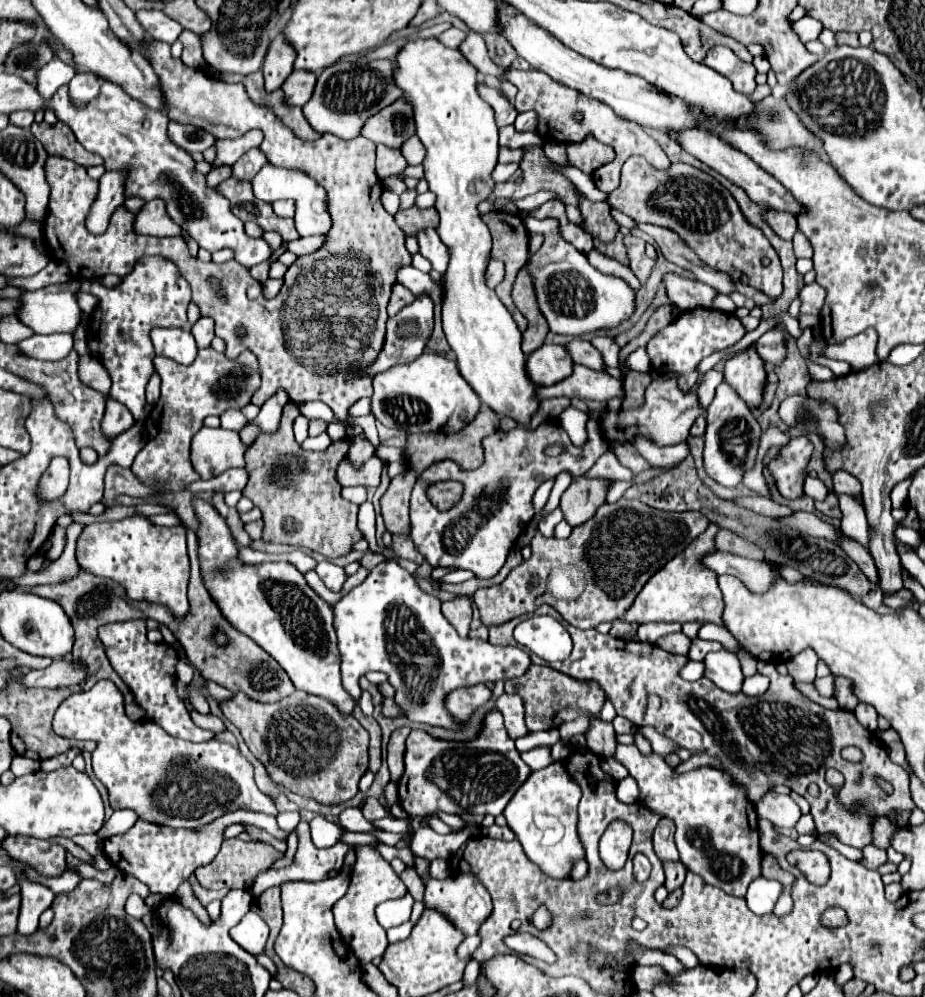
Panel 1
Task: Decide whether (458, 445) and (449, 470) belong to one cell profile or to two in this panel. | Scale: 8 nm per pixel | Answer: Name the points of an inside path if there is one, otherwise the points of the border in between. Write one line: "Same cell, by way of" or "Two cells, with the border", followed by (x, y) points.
Two cells, with the border (422, 472), (426, 471), (434, 463), (445, 460), (452, 460), (465, 470), (477, 469), (482, 461)

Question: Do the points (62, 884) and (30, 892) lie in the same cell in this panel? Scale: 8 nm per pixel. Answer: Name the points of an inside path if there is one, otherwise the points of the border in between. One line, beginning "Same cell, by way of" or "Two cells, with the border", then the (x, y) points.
Two cells, with the border (27, 870), (27, 876), (31, 878), (31, 880), (35, 880), (35, 882), (40, 882), (44, 885), (47, 885), (54, 892), (55, 896)

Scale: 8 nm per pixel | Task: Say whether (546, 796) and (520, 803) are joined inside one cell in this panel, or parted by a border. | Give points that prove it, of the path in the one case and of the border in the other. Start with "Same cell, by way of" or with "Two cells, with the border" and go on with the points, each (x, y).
Same cell, by way of (536, 801)

